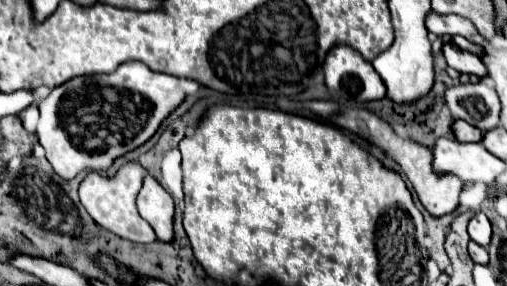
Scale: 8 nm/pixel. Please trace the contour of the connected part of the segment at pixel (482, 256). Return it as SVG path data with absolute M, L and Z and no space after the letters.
M473 240L469 242L469 254L471 254L471 258L473 258L477 264L487 264L487 262L489 262L487 250L485 250L483 246L479 246L479 244L473 244Z

